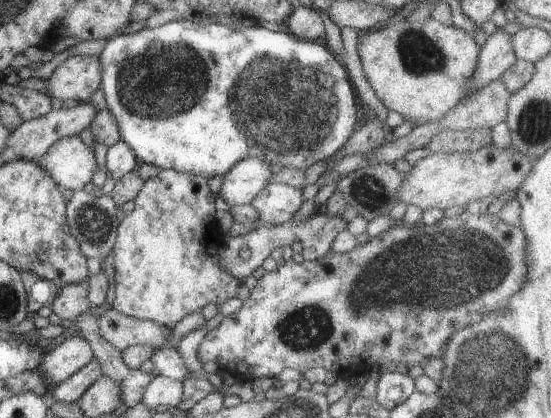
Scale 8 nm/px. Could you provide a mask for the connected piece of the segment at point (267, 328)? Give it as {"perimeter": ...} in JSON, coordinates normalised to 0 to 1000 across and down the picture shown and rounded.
{"perimeter":[[[849,500],[820,519],[808,517],[784,538],[760,531],[717,541],[675,569],[666,584],[650,584],[641,598],[623,608],[597,600],[579,622],[554,622],[546,629],[528,622],[508,634],[497,651],[481,653],[454,696],[456,708],[441,720],[441,732],[423,751],[407,758],[392,785],[376,794],[368,818],[361,825],[358,861],[365,871],[379,864],[394,871],[407,890],[416,890],[432,911],[432,921],[445,914],[463,919],[472,904],[497,907],[517,880],[532,880],[548,892],[572,878],[586,878],[590,885],[606,890],[613,904],[626,907],[661,902],[675,883],[688,880],[702,866],[731,866],[740,878],[762,871],[770,878],[777,859],[806,852],[806,830],[811,828],[815,809],[829,799],[831,789],[884,761],[891,746],[902,746],[906,737],[917,737],[924,713],[935,708],[949,689],[953,660],[956,660],[956,627],[951,624],[953,584],[956,574],[946,543],[917,533],[906,512],[893,514],[886,507],[864,512]]]}

